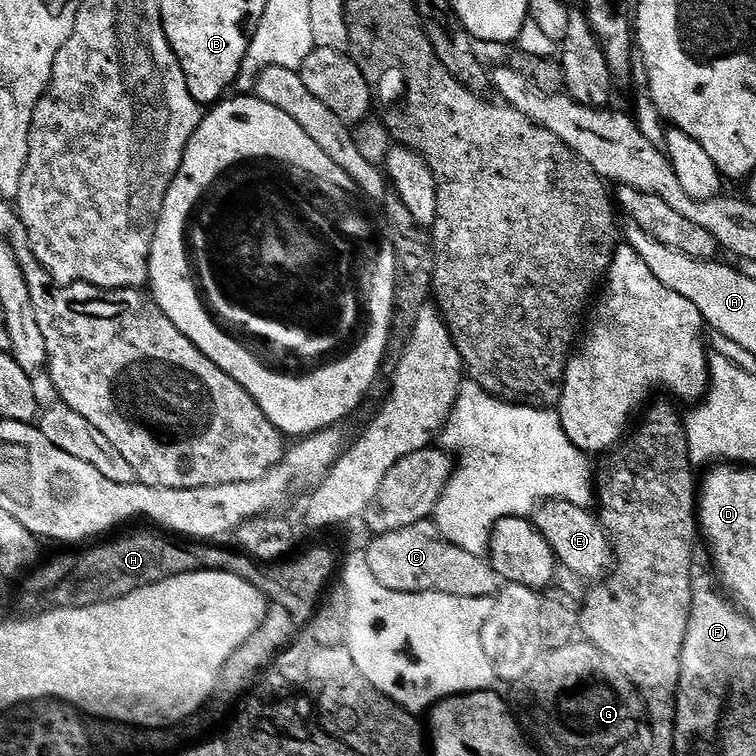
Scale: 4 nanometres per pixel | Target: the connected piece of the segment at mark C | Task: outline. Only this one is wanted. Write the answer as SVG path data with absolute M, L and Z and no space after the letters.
M420 520L417 524L411 524L400 530L373 535L372 541L366 547L370 574L386 586L386 590L398 590L399 592L437 592L438 594L454 594L458 598L482 598L491 597L498 588L498 577L492 565L487 559L470 554L458 546L454 546L449 540L440 537L435 523L428 520Z

